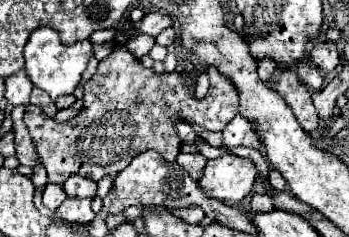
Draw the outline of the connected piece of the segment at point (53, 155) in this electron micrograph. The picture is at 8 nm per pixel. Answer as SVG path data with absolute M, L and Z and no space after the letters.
M117 44L113 52L99 62L97 72L85 82L83 108L71 122L57 124L37 106L27 106L25 110L23 122L49 174L49 182L63 184L73 174L99 182L105 176L119 174L131 158L145 150L155 150L167 162L175 162L181 152L175 120L197 124L213 132L223 130L237 114L237 92L215 68L207 70L207 76L209 92L197 98L195 84L187 82L185 72L155 74L151 68L143 68L125 44Z

